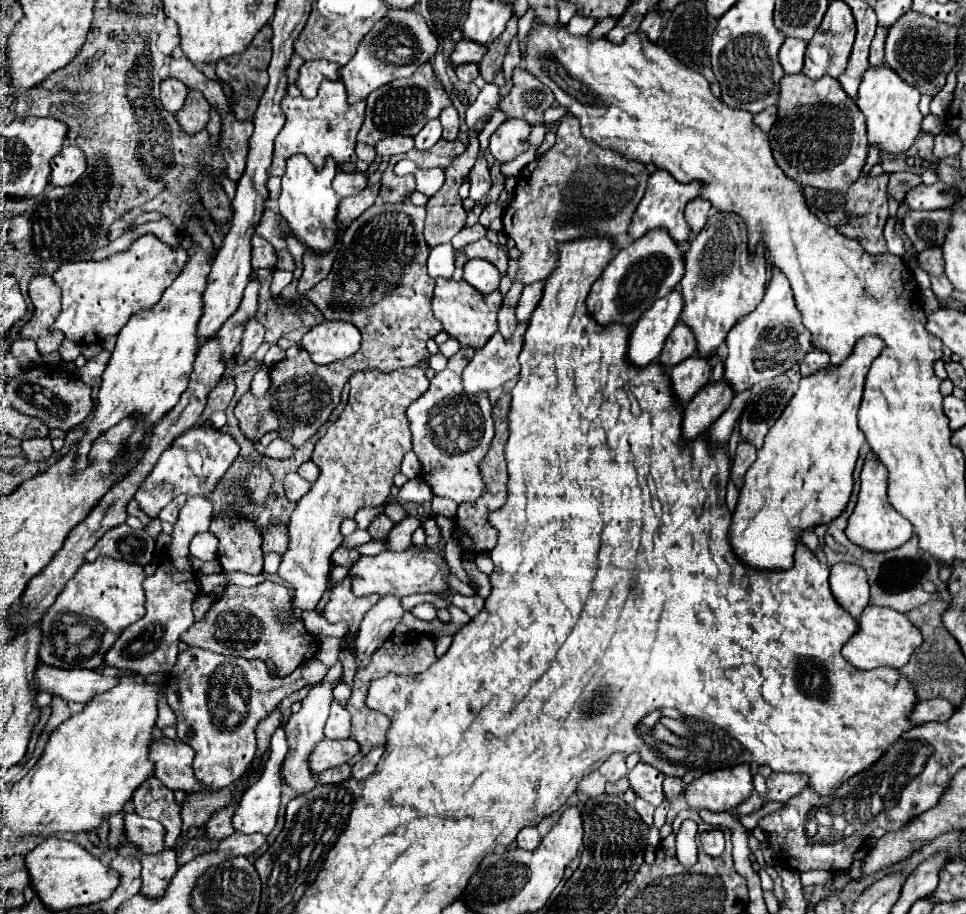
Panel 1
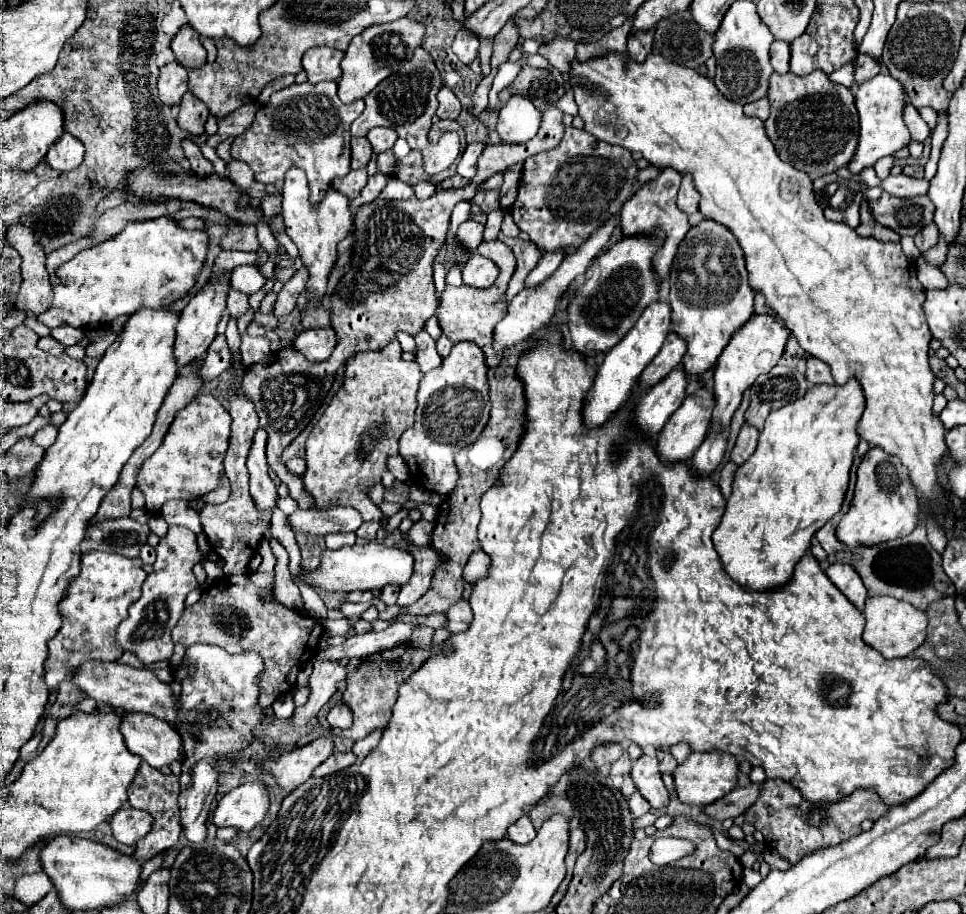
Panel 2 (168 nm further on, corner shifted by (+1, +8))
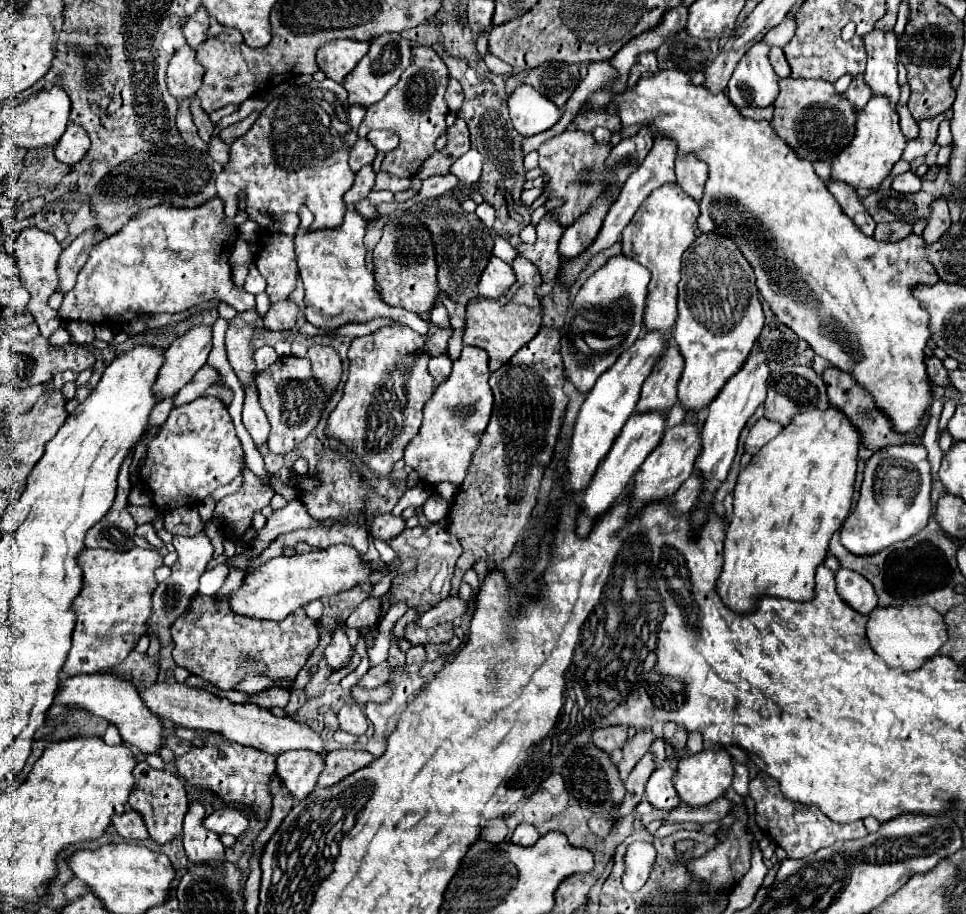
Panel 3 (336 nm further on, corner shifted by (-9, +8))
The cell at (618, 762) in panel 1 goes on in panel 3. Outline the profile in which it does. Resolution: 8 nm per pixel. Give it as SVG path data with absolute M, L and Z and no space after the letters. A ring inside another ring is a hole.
M607 726L593 732L593 744L607 754L611 754L615 748L621 748L627 740L627 726Z

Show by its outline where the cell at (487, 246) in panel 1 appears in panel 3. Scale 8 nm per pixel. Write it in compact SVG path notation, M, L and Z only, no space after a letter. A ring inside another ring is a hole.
M517 256L513 260L513 270L517 276L517 282L511 286L511 290L501 296L499 300L491 298L475 298L467 306L467 326L463 334L463 342L469 346L483 348L489 354L489 370L495 372L511 356L521 350L541 328L541 318L543 318L543 302L537 296L535 288L539 288L539 270L523 256Z

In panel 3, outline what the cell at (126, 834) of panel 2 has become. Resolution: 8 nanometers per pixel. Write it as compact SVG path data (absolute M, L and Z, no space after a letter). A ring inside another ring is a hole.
M125 810L121 816L113 816L111 826L125 840L145 840L145 838L149 838L147 828L143 824L143 818L135 810Z

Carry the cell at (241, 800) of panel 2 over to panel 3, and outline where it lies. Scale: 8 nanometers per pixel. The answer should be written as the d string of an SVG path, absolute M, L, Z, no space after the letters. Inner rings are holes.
M219 808L215 812L211 812L209 816L205 816L203 826L215 834L231 834L231 836L239 836L245 832L247 828L247 818L243 812L235 810L235 808Z

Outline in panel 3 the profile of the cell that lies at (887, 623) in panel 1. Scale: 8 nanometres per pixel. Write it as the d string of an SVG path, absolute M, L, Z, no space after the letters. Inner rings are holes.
M889 606L875 608L869 614L867 638L875 654L889 666L901 670L921 668L947 642L947 626L943 616L931 606Z

